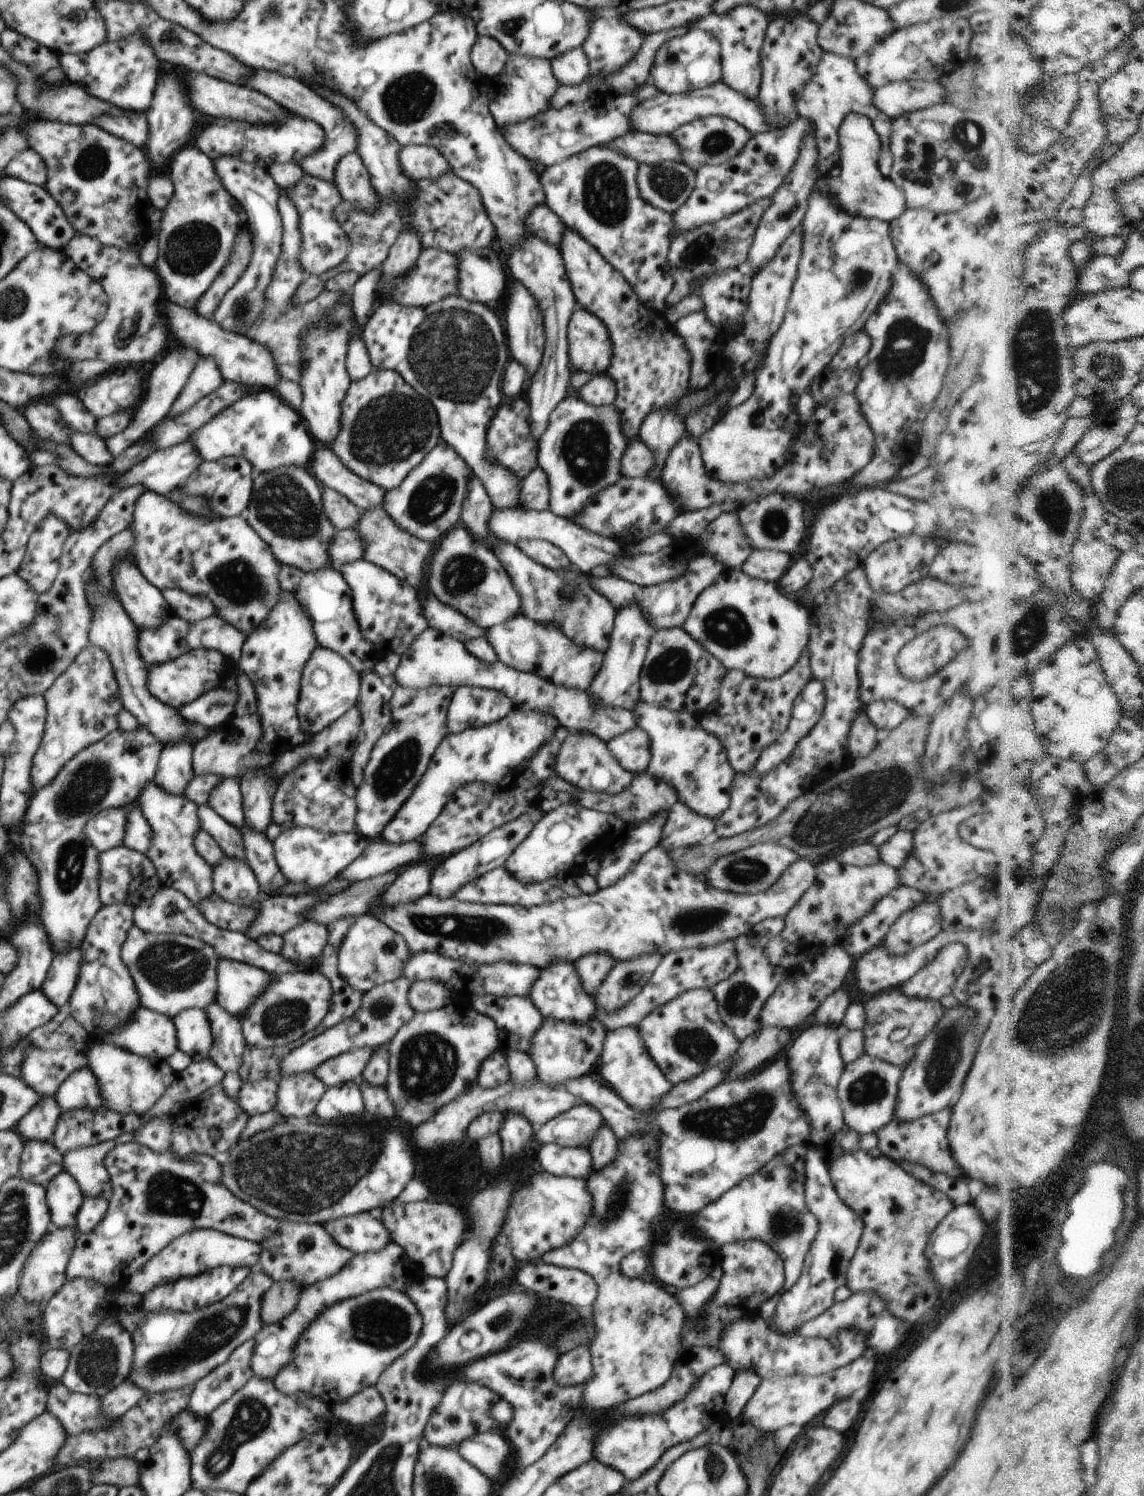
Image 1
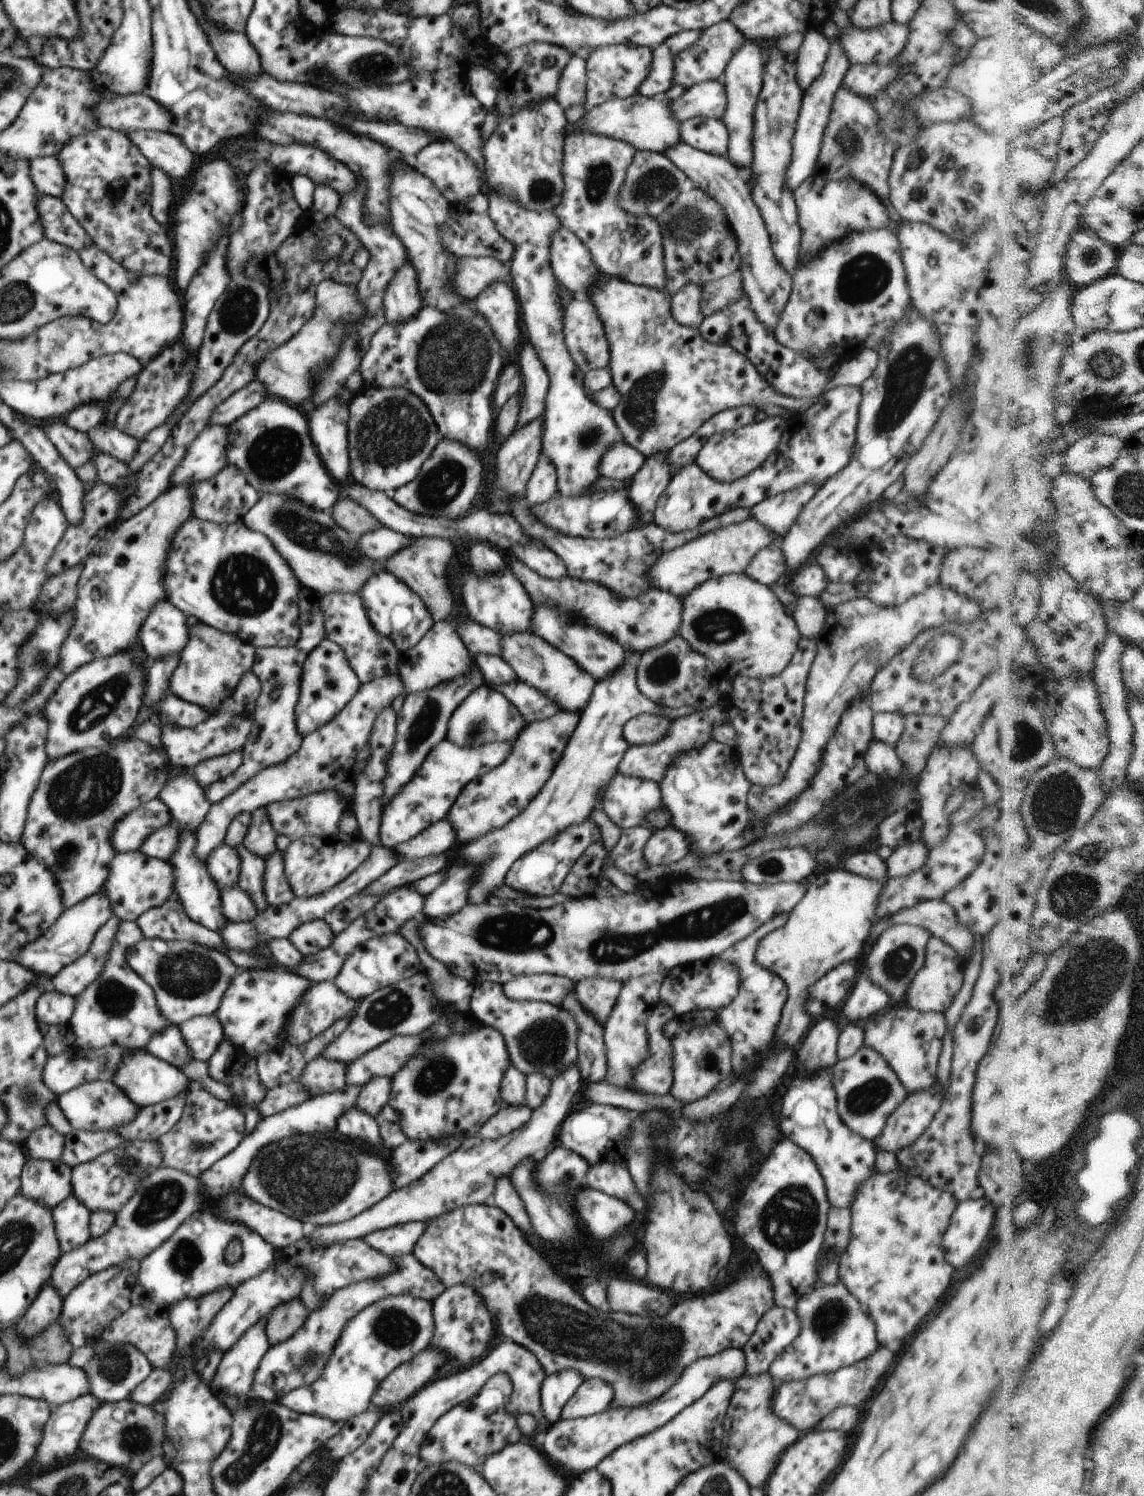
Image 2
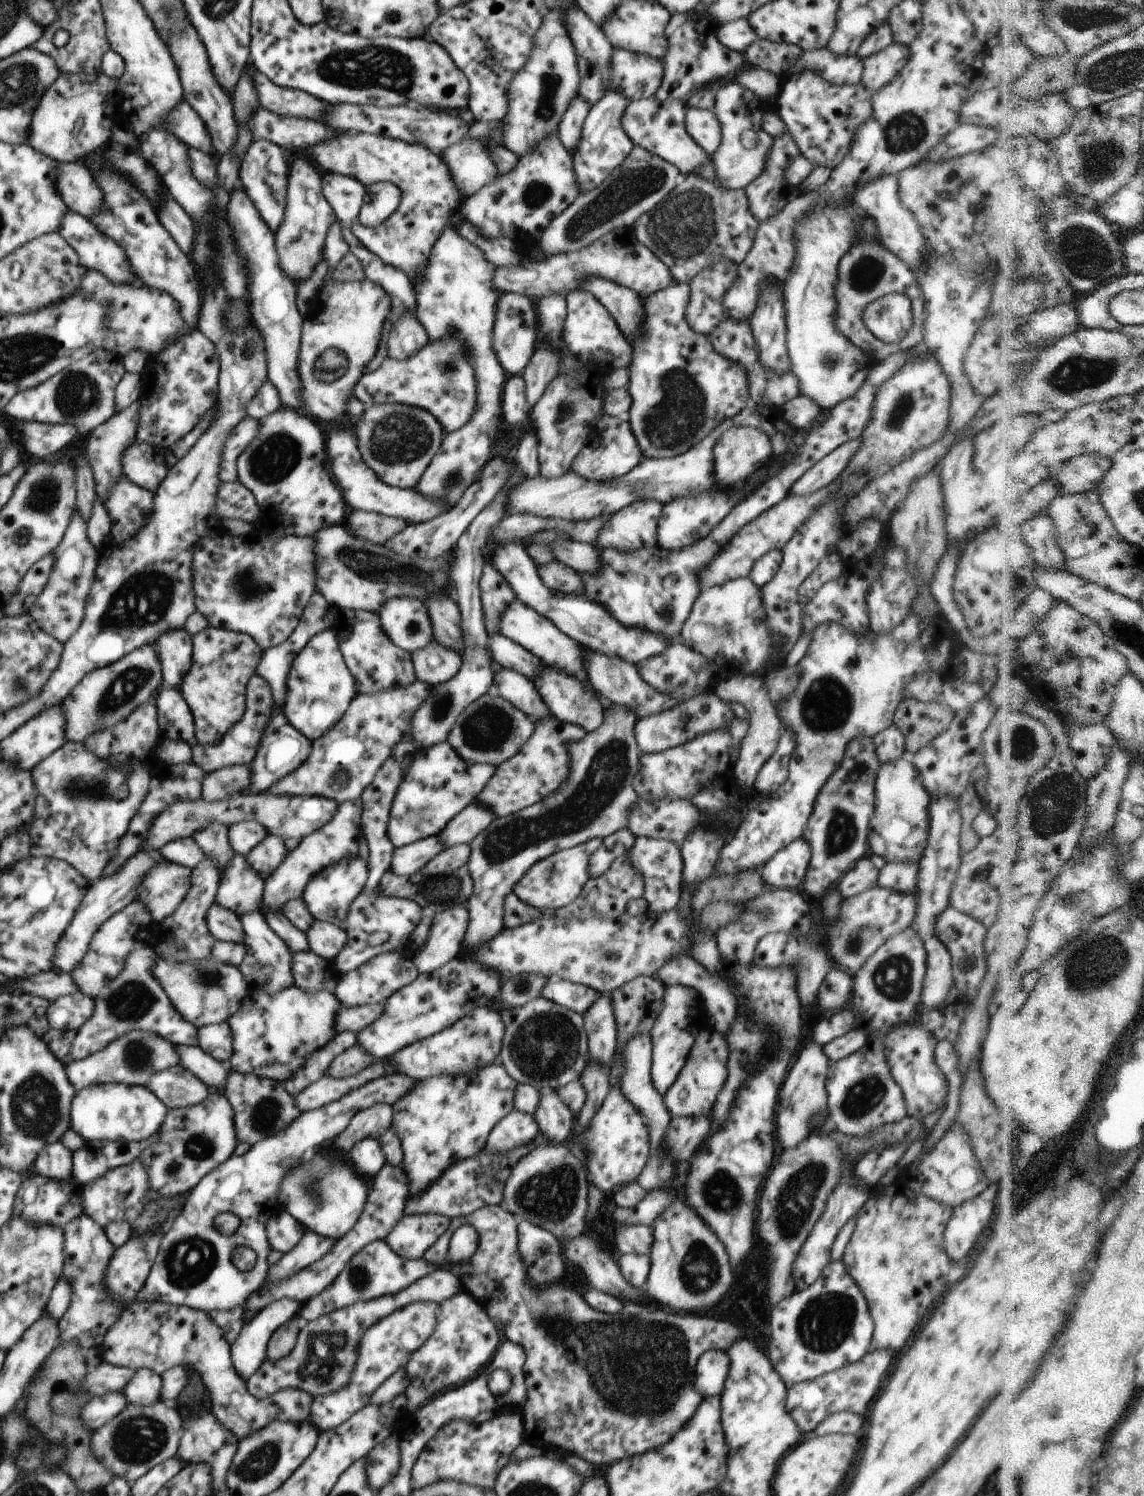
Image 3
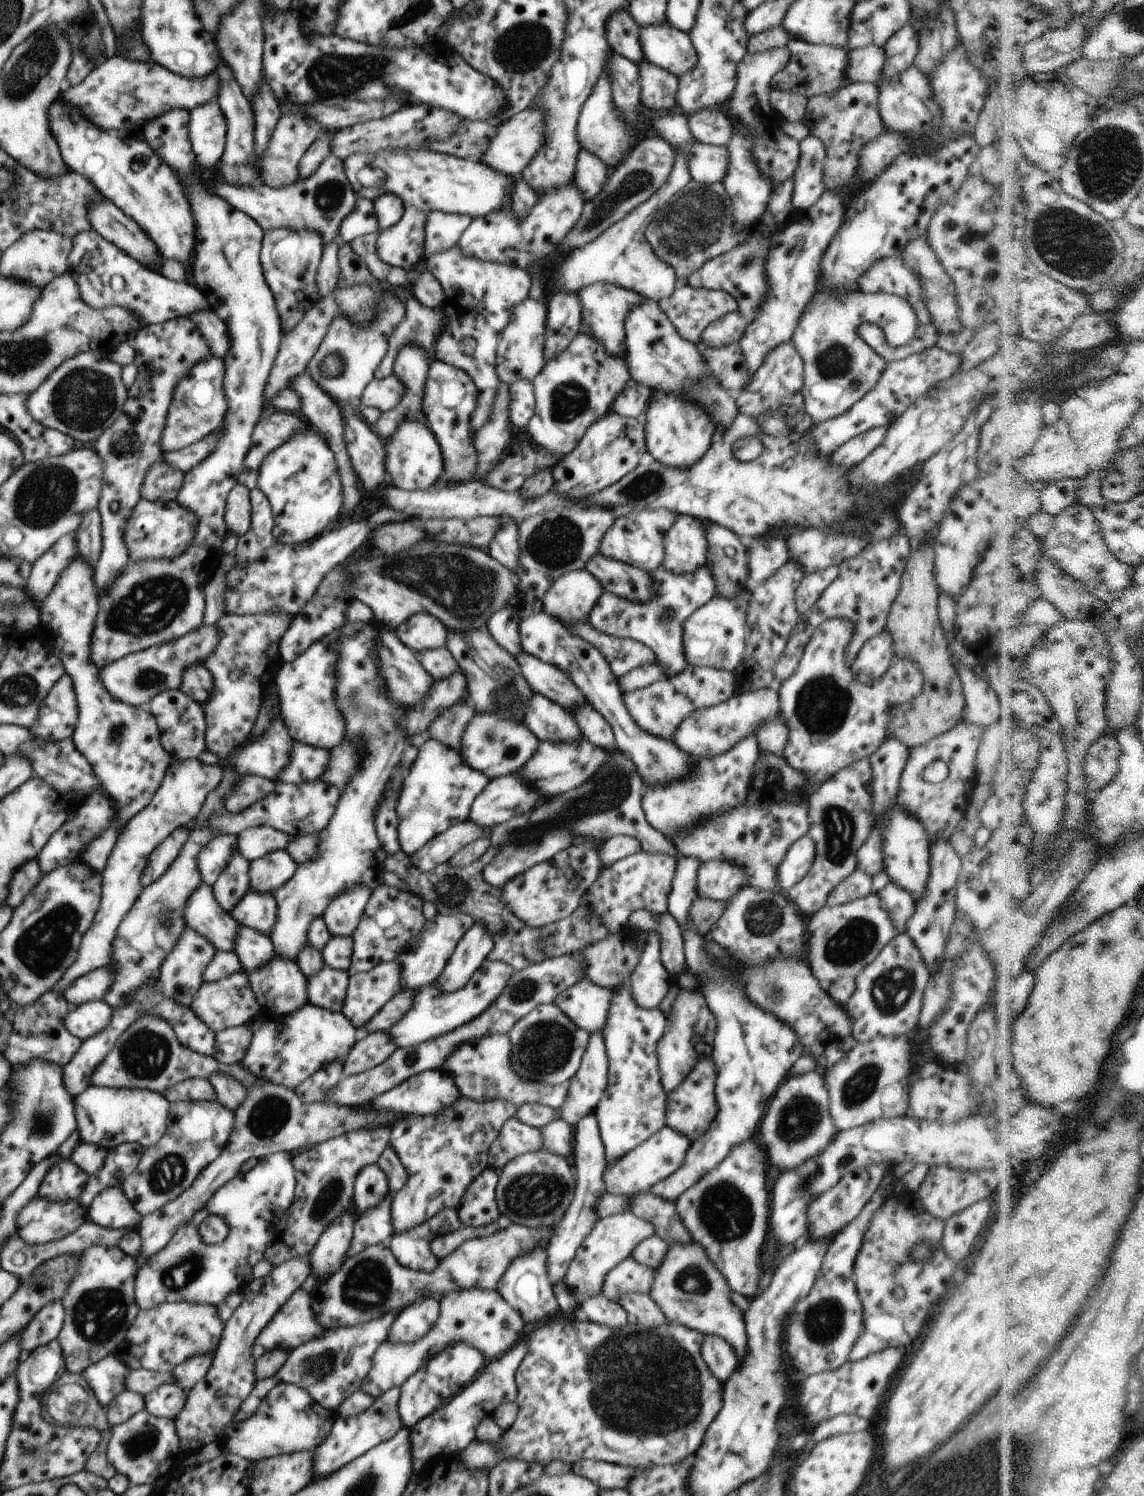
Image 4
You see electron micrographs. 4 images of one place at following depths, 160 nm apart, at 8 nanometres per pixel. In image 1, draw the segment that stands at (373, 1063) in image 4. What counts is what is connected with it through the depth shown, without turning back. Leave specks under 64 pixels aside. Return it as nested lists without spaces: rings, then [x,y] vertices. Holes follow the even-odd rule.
[[[312,1071],[286,1075],[279,1082],[274,1110],[285,1120],[315,1118],[315,1108],[328,1087]]]

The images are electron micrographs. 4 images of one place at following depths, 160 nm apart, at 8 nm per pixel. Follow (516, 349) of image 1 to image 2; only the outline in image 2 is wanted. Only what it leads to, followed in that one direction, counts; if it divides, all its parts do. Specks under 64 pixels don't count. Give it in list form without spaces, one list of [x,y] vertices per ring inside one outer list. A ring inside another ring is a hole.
[[[524,346],[520,352],[520,368],[524,374],[524,402],[520,410],[520,418],[516,430],[529,425],[536,419],[544,418],[546,392],[549,389],[548,373],[544,370],[542,362],[538,360],[533,346]]]

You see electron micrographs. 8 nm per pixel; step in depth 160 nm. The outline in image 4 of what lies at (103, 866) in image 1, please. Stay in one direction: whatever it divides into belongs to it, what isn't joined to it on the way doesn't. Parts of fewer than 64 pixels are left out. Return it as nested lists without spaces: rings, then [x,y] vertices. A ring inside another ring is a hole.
[[[202,882],[195,892],[186,906],[188,926],[208,938],[208,942],[216,946],[216,950],[234,952],[236,937],[239,935],[239,922],[220,908],[211,886]]]

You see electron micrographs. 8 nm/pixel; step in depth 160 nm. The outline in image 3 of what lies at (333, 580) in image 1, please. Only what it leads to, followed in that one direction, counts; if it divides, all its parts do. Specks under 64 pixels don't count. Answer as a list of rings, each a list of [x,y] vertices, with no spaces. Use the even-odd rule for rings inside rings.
[[[336,609],[336,632],[340,650],[360,695],[376,694],[391,687],[406,687],[417,680],[411,653],[398,648],[381,627],[380,617],[370,611]]]

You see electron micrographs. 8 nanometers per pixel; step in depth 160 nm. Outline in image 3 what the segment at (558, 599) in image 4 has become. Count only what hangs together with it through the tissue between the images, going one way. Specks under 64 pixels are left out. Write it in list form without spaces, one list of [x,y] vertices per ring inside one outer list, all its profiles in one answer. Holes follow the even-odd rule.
[[[554,562],[548,566],[540,565],[538,570],[542,582],[550,588],[552,592],[566,594],[578,594],[582,590],[580,575],[573,568],[568,568],[564,563]]]

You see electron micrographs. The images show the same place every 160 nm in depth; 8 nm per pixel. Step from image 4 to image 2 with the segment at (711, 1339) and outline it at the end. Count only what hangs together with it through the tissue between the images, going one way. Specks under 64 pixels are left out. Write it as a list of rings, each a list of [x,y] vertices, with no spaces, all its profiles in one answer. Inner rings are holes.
[[[738,1348],[724,1350],[716,1356],[710,1358],[700,1358],[692,1366],[688,1366],[682,1374],[682,1378],[654,1404],[650,1406],[640,1406],[640,1408],[628,1408],[628,1410],[612,1410],[612,1412],[602,1412],[598,1416],[590,1418],[576,1418],[576,1420],[564,1420],[562,1418],[556,1421],[548,1428],[544,1434],[544,1440],[550,1440],[550,1452],[546,1452],[549,1464],[554,1464],[557,1470],[564,1472],[568,1477],[596,1468],[600,1460],[604,1460],[612,1450],[620,1448],[624,1442],[630,1442],[632,1438],[638,1438],[640,1434],[648,1434],[660,1426],[664,1426],[668,1420],[672,1420],[680,1410],[702,1398],[702,1394],[708,1392],[718,1380],[728,1378],[736,1380],[740,1374],[744,1374],[746,1362],[744,1362],[744,1352]]]

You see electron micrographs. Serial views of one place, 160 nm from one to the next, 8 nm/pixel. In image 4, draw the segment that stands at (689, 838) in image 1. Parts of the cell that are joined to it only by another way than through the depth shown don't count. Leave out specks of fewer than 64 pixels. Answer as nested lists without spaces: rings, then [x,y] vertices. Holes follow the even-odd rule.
[[[646,851],[621,858],[608,868],[602,867],[598,878],[585,892],[585,900],[610,935],[628,928],[629,916],[638,909],[651,913],[668,912],[668,895],[677,867],[672,855],[655,855]],[[648,932],[639,963],[628,978],[632,1000],[645,1009],[656,1009],[669,993],[670,974],[661,961],[661,944],[657,933]]]

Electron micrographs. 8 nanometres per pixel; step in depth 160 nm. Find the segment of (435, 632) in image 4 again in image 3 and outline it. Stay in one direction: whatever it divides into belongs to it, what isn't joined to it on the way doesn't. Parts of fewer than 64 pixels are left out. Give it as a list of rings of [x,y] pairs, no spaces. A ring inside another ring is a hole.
[[[388,599],[381,606],[378,616],[384,632],[402,650],[413,653],[434,641],[428,607],[418,599]]]

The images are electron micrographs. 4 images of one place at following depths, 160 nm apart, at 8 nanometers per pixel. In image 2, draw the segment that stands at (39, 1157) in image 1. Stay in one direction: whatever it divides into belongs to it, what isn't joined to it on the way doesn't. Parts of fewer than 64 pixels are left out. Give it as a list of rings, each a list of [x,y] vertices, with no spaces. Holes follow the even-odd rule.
[[[29,1158],[21,1172],[18,1195],[52,1209],[73,1192],[71,1168],[62,1160],[41,1161]]]

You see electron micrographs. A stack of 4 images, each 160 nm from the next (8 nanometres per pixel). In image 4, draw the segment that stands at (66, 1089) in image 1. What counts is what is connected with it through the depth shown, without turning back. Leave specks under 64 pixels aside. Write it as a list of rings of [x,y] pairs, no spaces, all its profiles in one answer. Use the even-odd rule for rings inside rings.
[[[90,1085],[73,1100],[77,1129],[84,1142],[107,1151],[124,1143],[136,1143],[147,1149],[164,1136],[168,1128],[169,1100],[146,1089],[117,1089]]]

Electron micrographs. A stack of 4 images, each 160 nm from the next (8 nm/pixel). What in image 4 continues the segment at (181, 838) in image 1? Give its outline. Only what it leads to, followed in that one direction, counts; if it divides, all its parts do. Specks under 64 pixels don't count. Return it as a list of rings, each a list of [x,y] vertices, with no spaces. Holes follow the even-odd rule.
[[[240,924],[234,952],[246,974],[263,969],[275,957],[275,950],[268,935]]]

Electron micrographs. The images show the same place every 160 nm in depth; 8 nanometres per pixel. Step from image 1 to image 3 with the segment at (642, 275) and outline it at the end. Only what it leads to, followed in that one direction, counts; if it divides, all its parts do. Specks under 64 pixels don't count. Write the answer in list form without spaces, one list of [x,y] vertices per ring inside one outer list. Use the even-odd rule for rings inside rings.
[[[608,92],[594,106],[584,121],[578,150],[574,154],[574,172],[581,193],[592,190],[610,176],[612,170],[620,166],[632,152],[633,142],[626,134],[622,117],[630,104],[629,98],[620,92]]]

